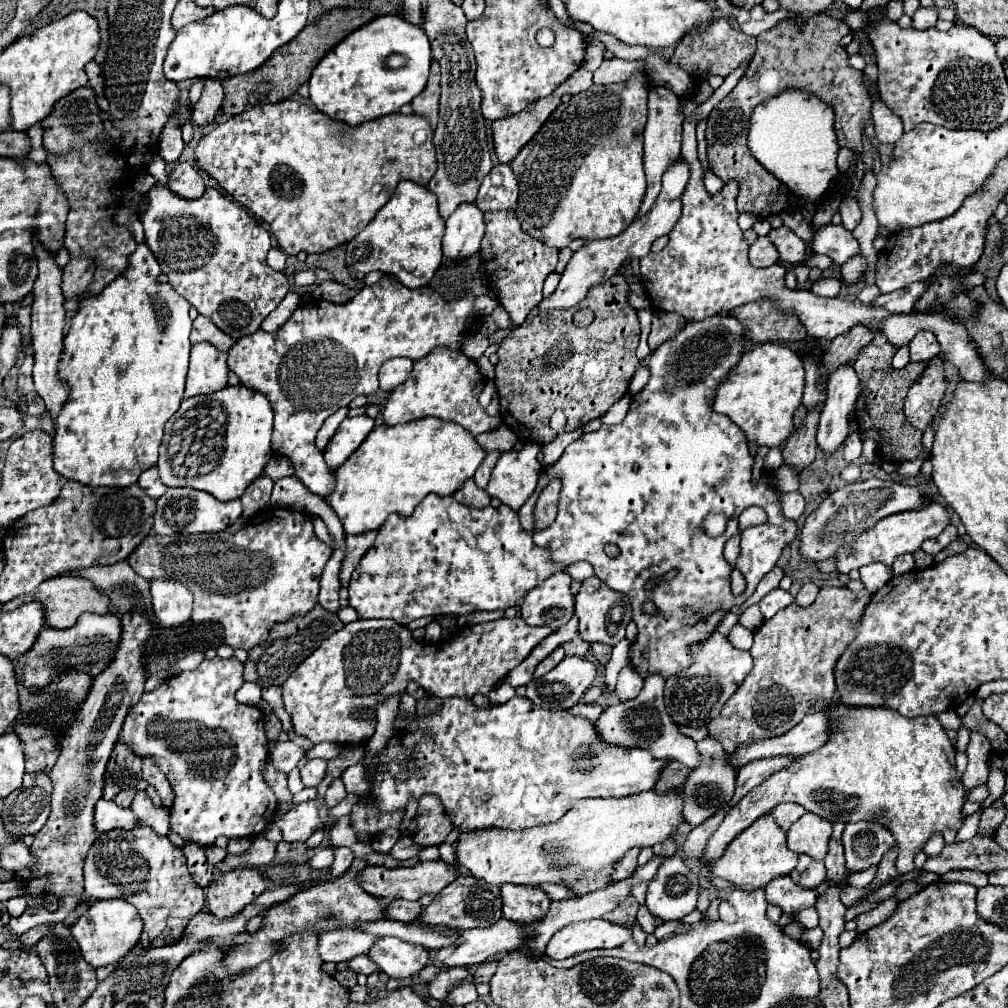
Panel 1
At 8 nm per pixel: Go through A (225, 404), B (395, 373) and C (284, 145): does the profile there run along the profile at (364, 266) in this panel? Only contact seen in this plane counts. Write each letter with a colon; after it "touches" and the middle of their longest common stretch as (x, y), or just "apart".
A: apart
B: apart
C: touches (385, 203)

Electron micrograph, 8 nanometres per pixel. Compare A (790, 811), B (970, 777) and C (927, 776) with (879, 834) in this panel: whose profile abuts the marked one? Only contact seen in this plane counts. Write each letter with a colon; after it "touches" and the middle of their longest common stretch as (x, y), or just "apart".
A: apart
B: apart
C: touches (879, 823)

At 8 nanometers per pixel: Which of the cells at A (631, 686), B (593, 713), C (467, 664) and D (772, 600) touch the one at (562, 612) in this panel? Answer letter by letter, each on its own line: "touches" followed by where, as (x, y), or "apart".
A: apart
B: apart
C: touches (535, 625)
D: apart

